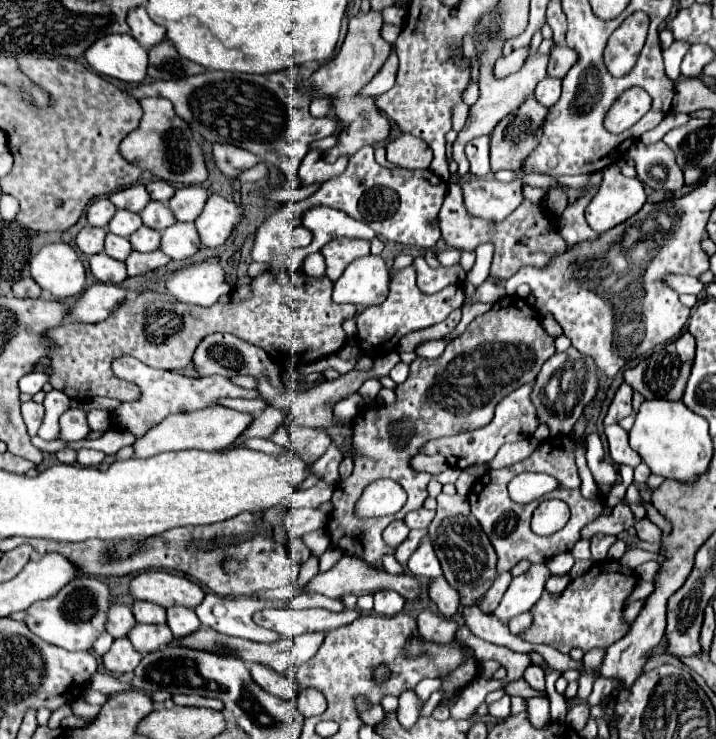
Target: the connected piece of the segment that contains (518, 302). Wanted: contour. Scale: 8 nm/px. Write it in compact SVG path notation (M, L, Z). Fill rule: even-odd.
M504 296L492 306L492 310L474 318L466 332L458 336L452 346L446 346L438 360L416 358L410 364L406 382L396 388L398 400L394 406L362 408L354 418L354 470L348 480L340 482L340 492L334 492L330 524L326 526L332 546L342 550L342 554L366 560L372 568L382 568L382 558L386 554L394 556L394 548L386 546L382 540L382 530L392 520L404 518L406 512L420 508L428 496L426 486L432 474L416 472L410 466L410 460L420 452L420 446L434 438L486 426L492 420L500 398L508 396L522 384L534 382L540 366L554 352L554 338L542 328L540 314L524 298ZM422 404L434 406L436 410L436 418L428 424L420 422L418 410ZM378 478L396 480L406 490L408 502L390 518L360 520L354 516L354 504L362 496L362 490ZM346 540L350 540L350 544L346 544Z

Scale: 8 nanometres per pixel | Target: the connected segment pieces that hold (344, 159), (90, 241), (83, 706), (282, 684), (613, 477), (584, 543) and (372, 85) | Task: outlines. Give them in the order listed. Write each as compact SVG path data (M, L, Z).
M310 150L302 162L300 178L304 186L312 182L326 182L328 178L340 176L346 170L346 164L348 164L348 156L340 156L334 164L328 164L322 156L322 150Z
M84 226L76 236L76 244L78 244L80 252L84 252L86 256L94 256L104 250L104 236L106 236L106 232L102 228Z
M76 699L72 704L72 712L78 717L92 718L96 717L101 709L100 705L90 705L84 700Z
M252 664L250 674L252 674L252 680L258 682L258 686L262 690L268 690L268 694L276 694L276 698L296 702L298 686L294 682L290 682L284 674L278 674L278 672L270 670L268 666L260 666L260 664Z
M590 434L587 436L586 460L596 484L616 484L618 480L618 470L614 466L612 460L606 458L604 450L602 450L602 442L598 438L598 434Z
M582 538L580 542L576 542L576 546L572 548L572 556L574 558L592 558L590 556L590 538Z
M394 48L390 54L390 60L384 64L384 68L366 84L366 88L360 92L360 96L378 96L384 90L390 90L396 81L398 57Z

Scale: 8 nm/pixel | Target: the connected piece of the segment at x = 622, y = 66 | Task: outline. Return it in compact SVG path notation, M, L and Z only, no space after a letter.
M634 12L608 38L604 48L604 64L608 66L608 72L612 76L620 78L626 76L628 70L632 70L645 44L648 24L650 20L644 12Z

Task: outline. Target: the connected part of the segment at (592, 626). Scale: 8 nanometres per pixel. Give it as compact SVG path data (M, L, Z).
M594 564L582 578L572 580L564 592L558 596L544 592L542 598L532 606L532 626L520 634L522 640L532 644L546 644L556 648L562 654L568 654L572 648L584 652L592 648L608 648L630 630L630 624L624 620L624 606L628 596L636 586L634 570L614 564Z

